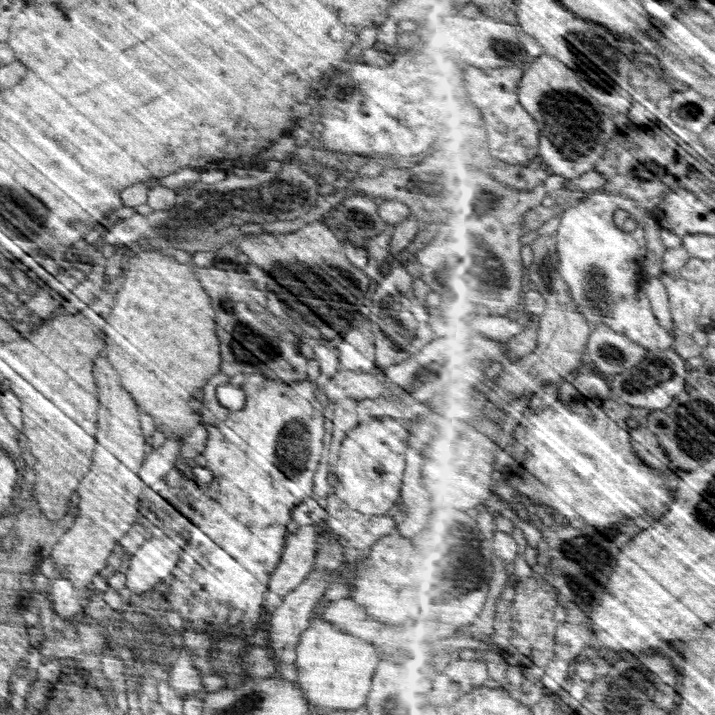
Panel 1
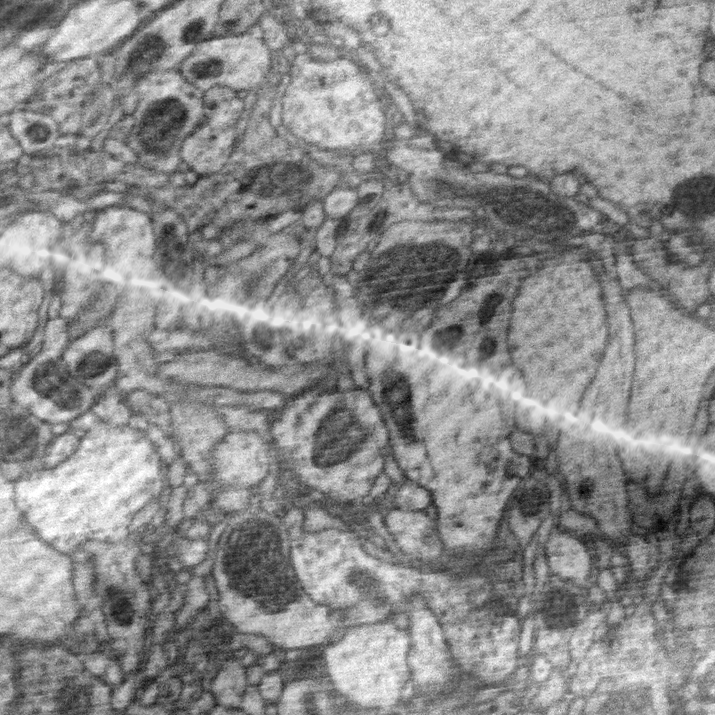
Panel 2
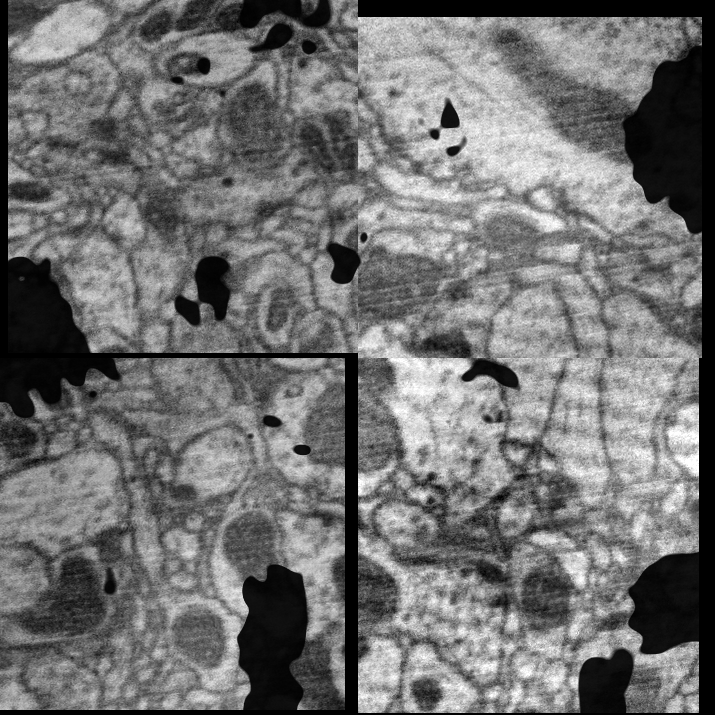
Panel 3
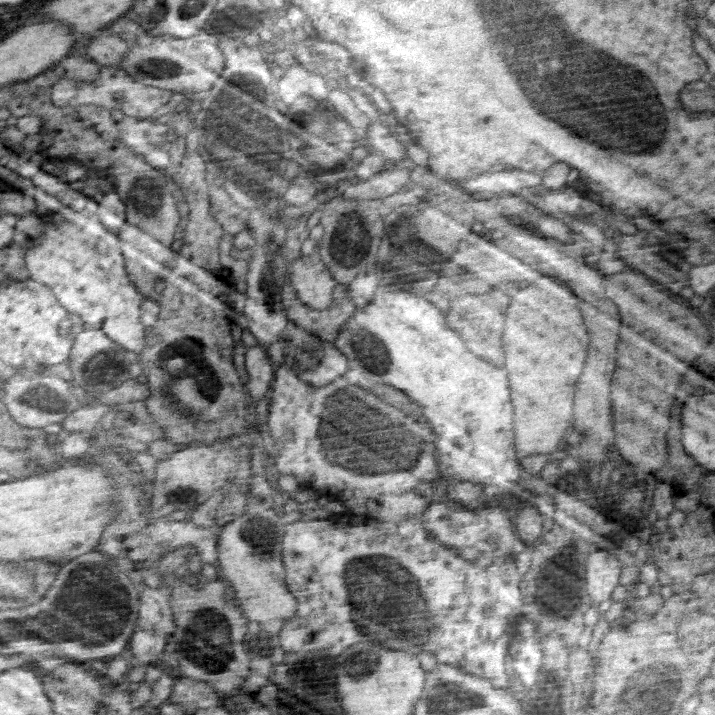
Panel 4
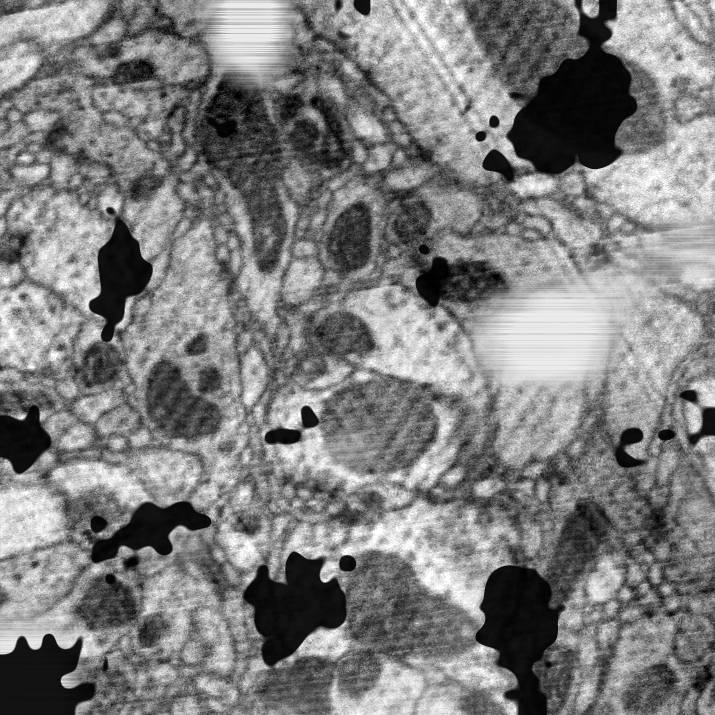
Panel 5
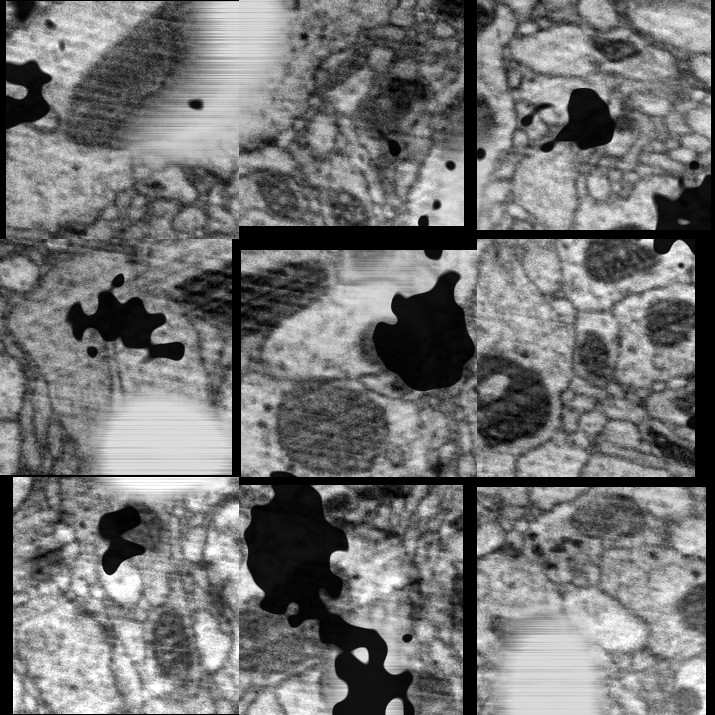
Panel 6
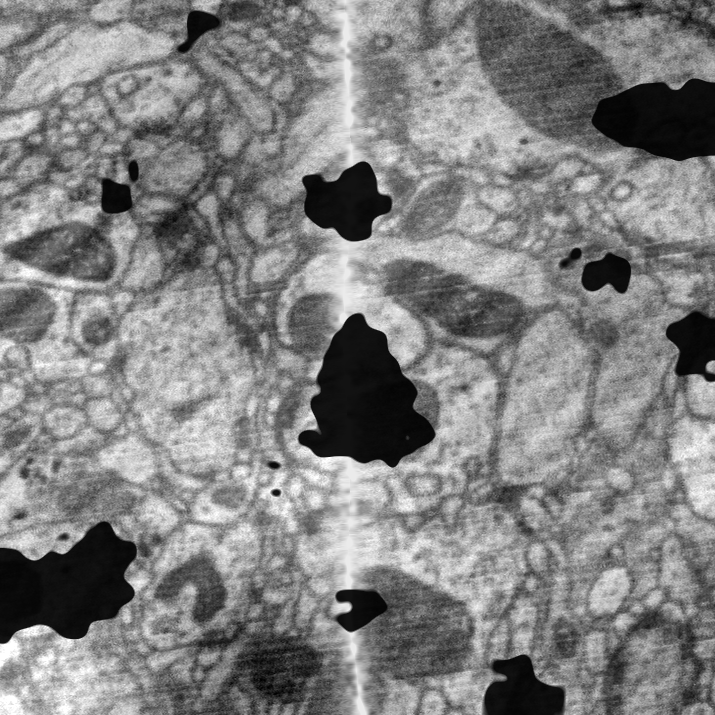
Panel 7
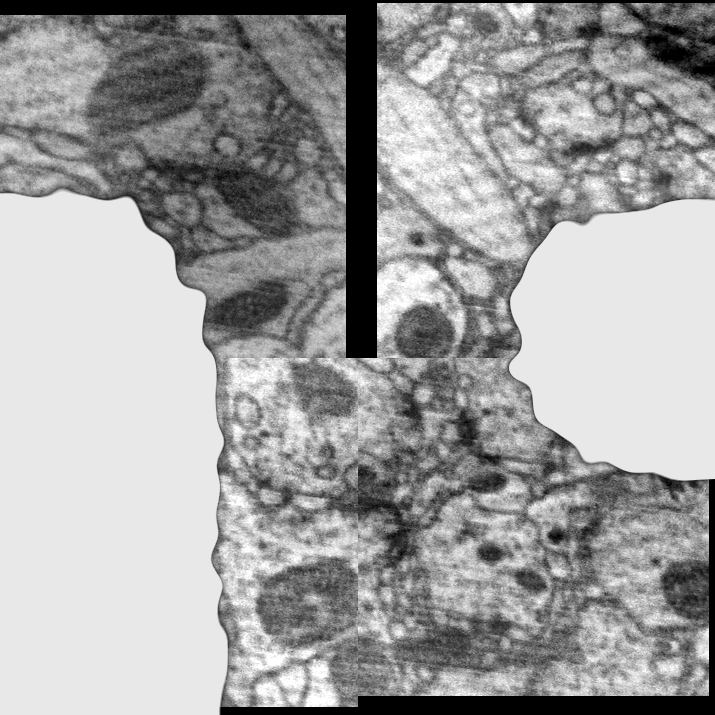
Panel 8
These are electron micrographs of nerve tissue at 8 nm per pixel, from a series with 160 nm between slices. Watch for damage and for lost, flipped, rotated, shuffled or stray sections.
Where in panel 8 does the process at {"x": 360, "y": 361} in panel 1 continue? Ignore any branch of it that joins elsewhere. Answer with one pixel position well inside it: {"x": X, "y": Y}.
{"x": 476, "y": 280}

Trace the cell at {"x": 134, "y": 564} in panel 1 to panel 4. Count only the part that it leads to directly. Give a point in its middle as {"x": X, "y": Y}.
{"x": 603, "y": 571}

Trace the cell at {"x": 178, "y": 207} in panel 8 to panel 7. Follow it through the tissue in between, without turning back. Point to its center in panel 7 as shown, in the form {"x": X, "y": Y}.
{"x": 501, "y": 201}

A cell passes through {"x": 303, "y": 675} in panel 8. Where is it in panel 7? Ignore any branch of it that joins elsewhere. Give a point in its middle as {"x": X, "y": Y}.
{"x": 431, "y": 708}

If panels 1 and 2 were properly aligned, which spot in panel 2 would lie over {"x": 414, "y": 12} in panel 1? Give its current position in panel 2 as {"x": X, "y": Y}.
{"x": 313, "y": 2}

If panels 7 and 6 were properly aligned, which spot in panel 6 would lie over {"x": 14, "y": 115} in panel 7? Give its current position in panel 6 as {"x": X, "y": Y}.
{"x": 696, "y": 117}

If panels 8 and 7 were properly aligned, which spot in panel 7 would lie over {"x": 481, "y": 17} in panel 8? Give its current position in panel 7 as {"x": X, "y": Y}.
{"x": 252, "y": 3}

